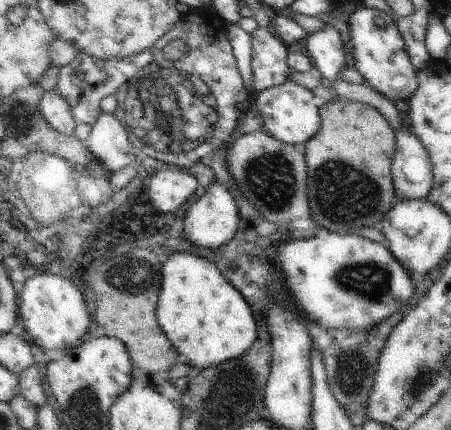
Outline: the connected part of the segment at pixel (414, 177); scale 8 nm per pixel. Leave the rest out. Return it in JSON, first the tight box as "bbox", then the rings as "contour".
{"bbox":[391,129,433,201],"contour":[[[409,129],[396,135],[396,153],[391,167],[396,201],[426,198],[433,181],[433,165],[424,144]]]}

